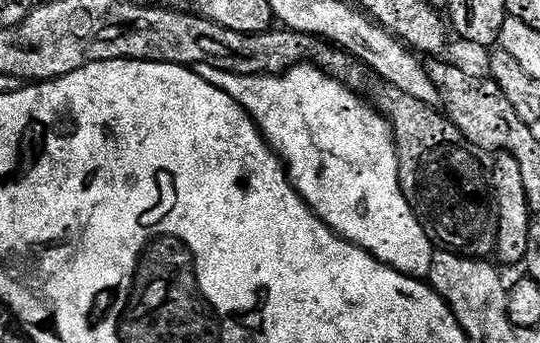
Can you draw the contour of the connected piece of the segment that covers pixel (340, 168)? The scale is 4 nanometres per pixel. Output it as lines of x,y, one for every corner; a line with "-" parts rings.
315,64
296,66
285,74
262,76
231,74
219,66
202,66
198,73
202,80
222,88
226,96
234,99
250,115
277,158
284,163
300,197
338,237
354,243
398,272
427,279
434,247
402,192
396,138
387,118
375,105
367,106
351,86
331,78

